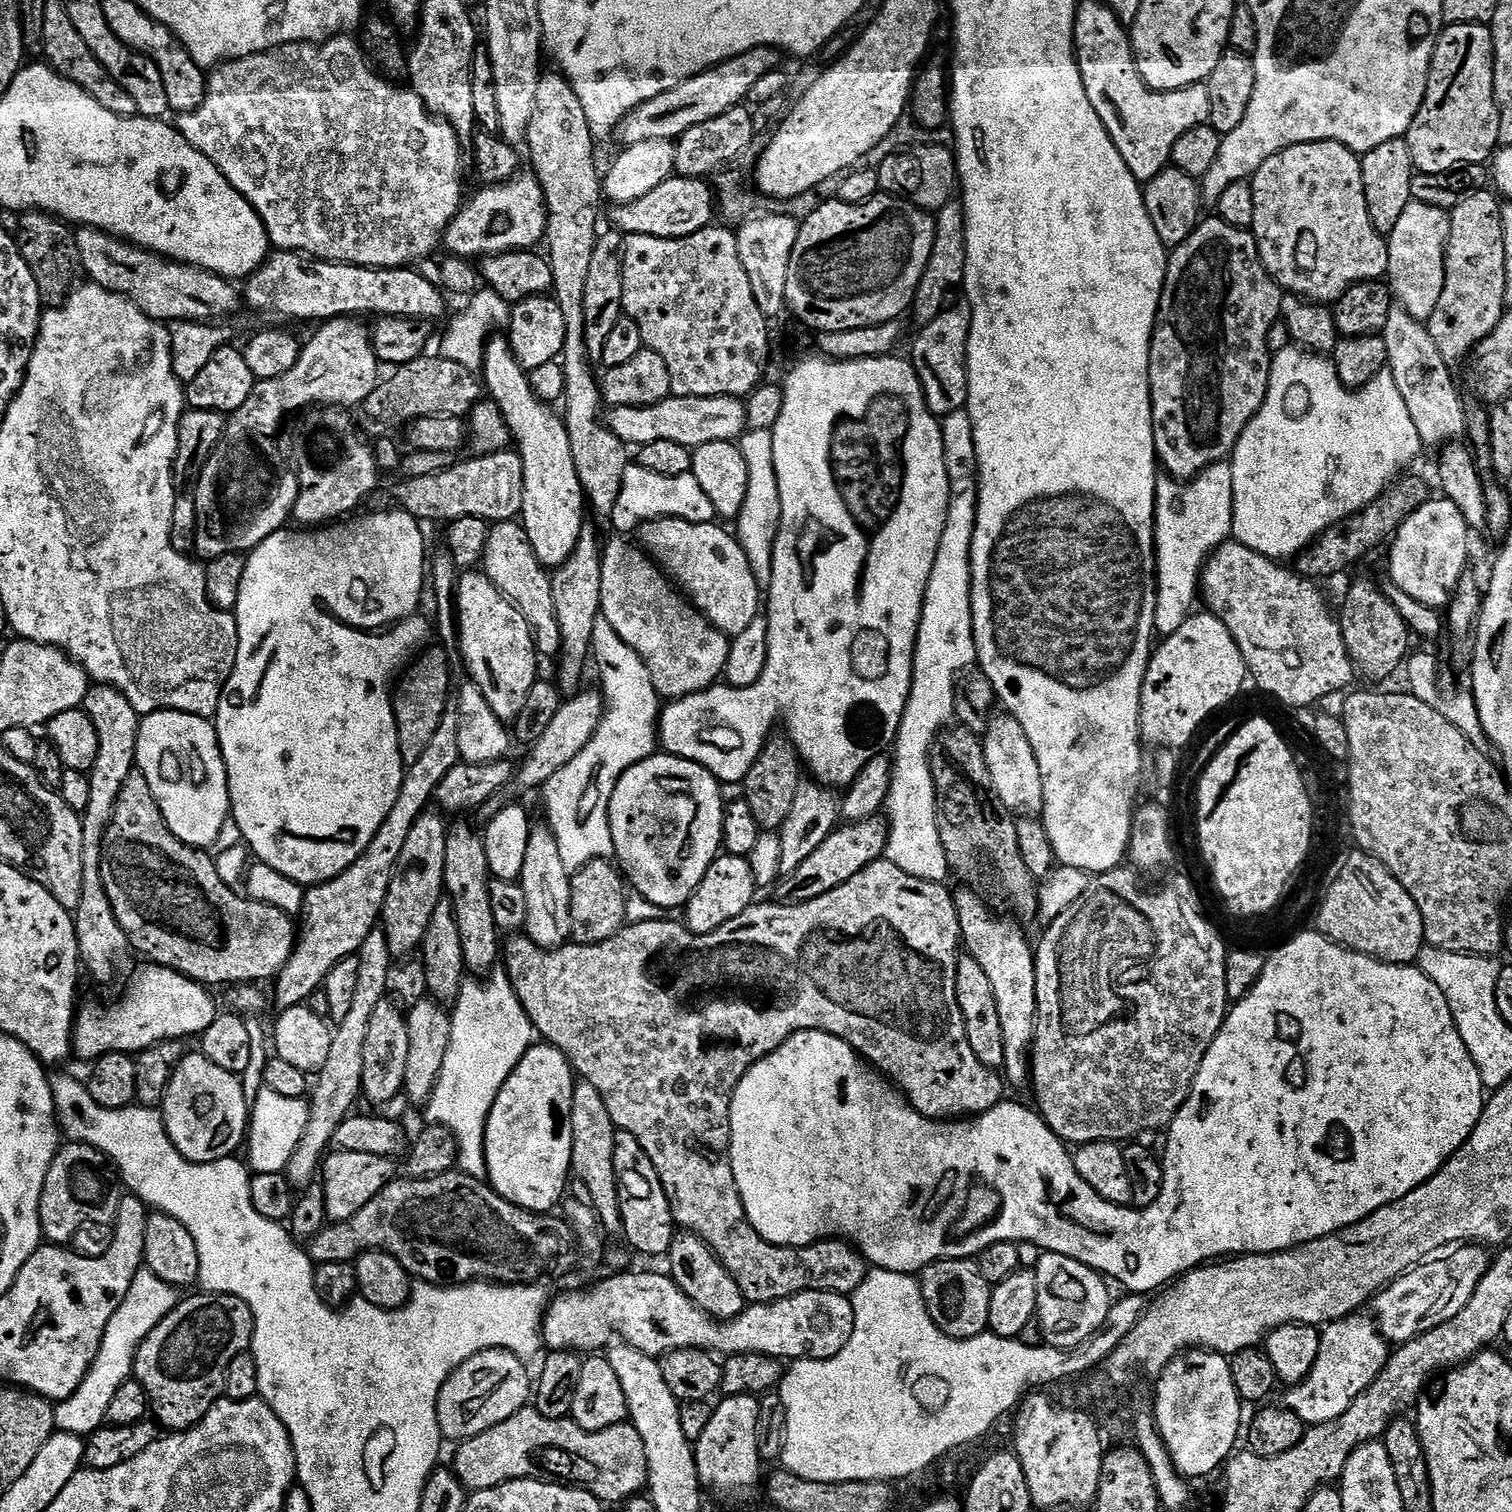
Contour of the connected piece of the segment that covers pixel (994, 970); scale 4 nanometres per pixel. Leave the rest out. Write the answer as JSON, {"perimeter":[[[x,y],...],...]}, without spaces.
{"perimeter":[[[962,898],[956,900],[956,912],[960,916],[962,944],[967,955],[973,956],[978,962],[978,966],[982,966],[982,970],[986,970],[986,978],[990,978],[990,986],[994,986],[994,1002],[998,1002],[998,1018],[1002,1018],[1003,1075],[1009,1085],[1027,1085],[1030,1080],[1032,1038],[1036,1035],[1036,957],[1034,948],[1033,945],[1028,945],[1023,930],[1019,928],[1021,925],[1015,919],[1001,918],[989,910],[983,899],[972,899],[976,900],[962,900]]]}

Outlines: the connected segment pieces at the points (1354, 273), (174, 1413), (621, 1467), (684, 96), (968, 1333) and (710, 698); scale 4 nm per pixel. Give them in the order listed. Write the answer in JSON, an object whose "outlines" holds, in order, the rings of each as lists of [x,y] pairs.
{"outlines":[[[[1334,141],[1310,142],[1309,144],[1295,144],[1289,148],[1283,148],[1278,154],[1266,158],[1262,166],[1250,178],[1252,193],[1254,194],[1254,222],[1250,229],[1256,238],[1256,245],[1260,251],[1262,262],[1273,280],[1280,285],[1285,293],[1311,300],[1325,306],[1335,305],[1356,284],[1380,282],[1388,275],[1388,241],[1386,236],[1375,228],[1372,221],[1370,206],[1367,198],[1367,186],[1363,182],[1363,166],[1361,157],[1351,152],[1346,145]]],[[[199,1294],[189,1300],[181,1299],[154,1330],[140,1343],[136,1352],[134,1379],[144,1387],[148,1395],[150,1412],[164,1430],[183,1430],[193,1428],[206,1413],[224,1396],[226,1374],[230,1362],[238,1354],[249,1351],[252,1346],[252,1331],[256,1323],[252,1320],[252,1311],[242,1298],[223,1294]]],[[[525,1406],[498,1426],[463,1441],[456,1452],[456,1479],[468,1490],[493,1488],[507,1480],[546,1480],[593,1492],[605,1505],[623,1505],[645,1491],[646,1446],[630,1422],[587,1432],[571,1418],[555,1420]]],[[[755,48],[749,52],[743,52],[741,56],[733,56],[731,60],[717,64],[715,68],[709,68],[688,77],[686,80],[681,80],[678,86],[665,90],[644,104],[639,104],[627,118],[620,122],[618,137],[620,136],[621,145],[627,146],[655,139],[677,141],[686,134],[686,130],[690,130],[694,126],[702,126],[702,122],[710,122],[710,118],[718,118],[718,114],[726,114],[726,110],[741,107],[748,100],[750,90],[754,90],[754,85],[765,74],[775,72],[781,67],[780,59],[782,56],[777,49]]],[[[975,1259],[939,1260],[926,1266],[918,1276],[924,1305],[935,1324],[955,1340],[980,1336],[988,1328],[993,1285],[986,1282]]],[[[720,687],[665,703],[658,721],[658,744],[667,755],[693,760],[725,785],[736,786],[741,783],[736,777],[736,736],[740,732],[732,728],[732,687]]]]}

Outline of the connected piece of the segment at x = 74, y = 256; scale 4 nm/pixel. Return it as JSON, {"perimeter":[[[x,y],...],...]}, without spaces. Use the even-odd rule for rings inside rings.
{"perimeter":[[[39,210],[25,212],[19,220],[20,232],[15,233],[16,243],[20,245],[22,258],[26,258],[26,266],[30,266],[30,274],[34,274],[34,282],[38,282],[40,299],[45,305],[59,306],[73,291],[76,275],[79,277],[82,272],[73,229],[65,221]]]}

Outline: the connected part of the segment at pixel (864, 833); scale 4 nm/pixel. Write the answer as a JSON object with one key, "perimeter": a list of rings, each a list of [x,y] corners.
{"perimeter":[[[879,815],[871,816],[868,820],[845,823],[843,826],[837,827],[835,832],[831,832],[826,838],[826,842],[822,842],[822,846],[818,846],[818,850],[814,850],[814,854],[810,854],[810,858],[806,858],[806,862],[802,862],[802,866],[798,866],[798,870],[783,877],[775,885],[775,899],[786,904],[801,904],[818,898],[822,894],[834,890],[842,882],[850,882],[850,878],[854,878],[854,874],[866,870],[866,866],[881,859],[881,856],[882,820]]]}

